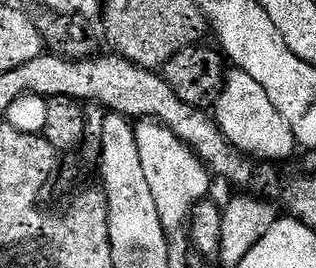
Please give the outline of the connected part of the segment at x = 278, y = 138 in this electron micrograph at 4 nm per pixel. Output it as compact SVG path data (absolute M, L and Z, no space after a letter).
M233 69L227 75L220 97L214 103L214 117L228 143L253 160L265 158L268 162L280 162L298 150L294 132L290 124L286 124L286 116L282 116L282 112L274 108L262 84L258 84L241 70Z

